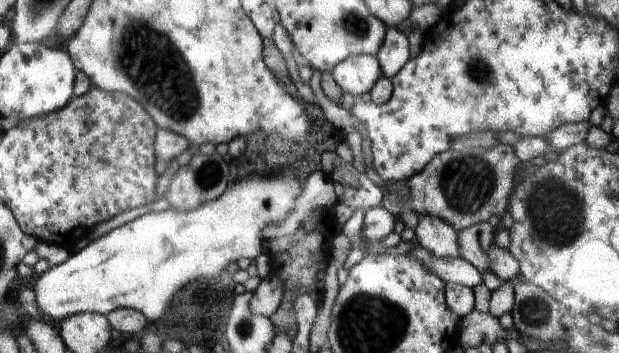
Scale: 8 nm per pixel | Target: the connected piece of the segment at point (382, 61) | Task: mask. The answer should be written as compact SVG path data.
M395 27L387 29L387 37L383 47L379 47L379 55L375 55L379 61L381 77L393 79L393 75L409 61L409 41L407 31L399 31Z

